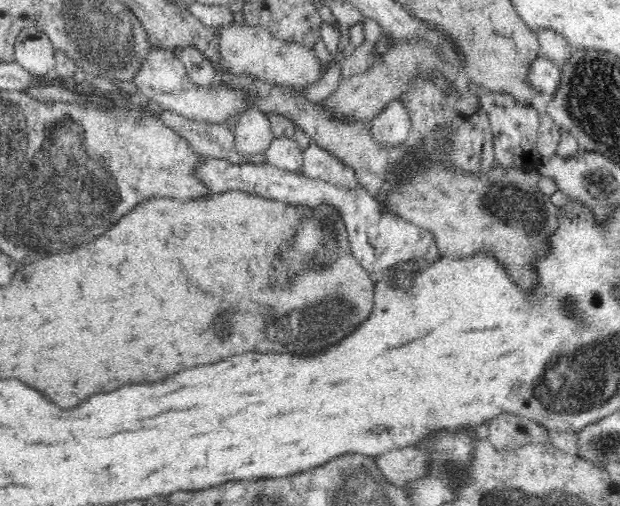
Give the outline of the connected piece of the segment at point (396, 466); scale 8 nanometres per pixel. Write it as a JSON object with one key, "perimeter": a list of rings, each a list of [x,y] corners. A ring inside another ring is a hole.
{"perimeter":[[[416,446],[396,448],[375,459],[375,465],[388,485],[404,488],[411,480],[422,478],[427,473],[429,455]]]}

